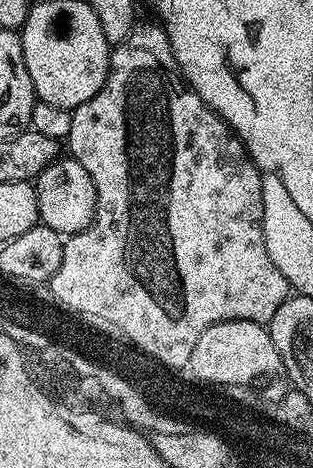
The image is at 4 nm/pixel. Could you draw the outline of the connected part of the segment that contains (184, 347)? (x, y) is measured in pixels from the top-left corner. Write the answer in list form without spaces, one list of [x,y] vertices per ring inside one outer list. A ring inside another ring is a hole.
[[[136,23],[131,33],[121,43],[114,45],[111,71],[108,72],[101,90],[93,98],[89,98],[89,102],[71,112],[71,125],[69,134],[65,137],[65,148],[66,151],[67,148],[71,151],[68,152],[70,159],[76,160],[91,175],[95,187],[95,218],[87,228],[82,228],[80,232],[64,239],[61,266],[49,281],[51,300],[63,301],[68,307],[91,311],[92,315],[117,322],[122,325],[122,335],[134,347],[171,370],[186,369],[190,365],[193,346],[209,326],[222,320],[256,320],[259,324],[266,325],[273,318],[273,314],[277,314],[277,310],[287,300],[289,285],[281,270],[273,266],[265,246],[263,179],[259,177],[259,168],[247,155],[247,149],[231,131],[231,127],[212,108],[207,107],[199,93],[183,79],[169,38],[158,23]]]

